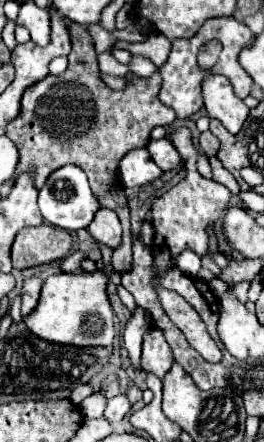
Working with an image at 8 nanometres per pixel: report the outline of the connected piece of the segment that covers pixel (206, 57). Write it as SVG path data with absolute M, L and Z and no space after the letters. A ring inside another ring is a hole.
M214 40L208 41L205 45L203 45L198 53L198 63L200 67L204 69L211 68L216 63L221 49L221 45L219 50Z

